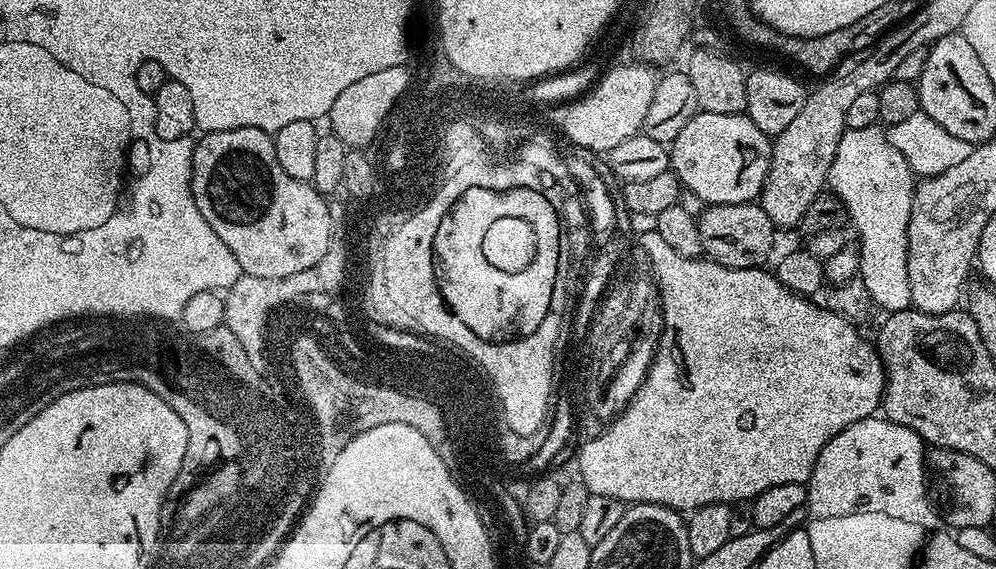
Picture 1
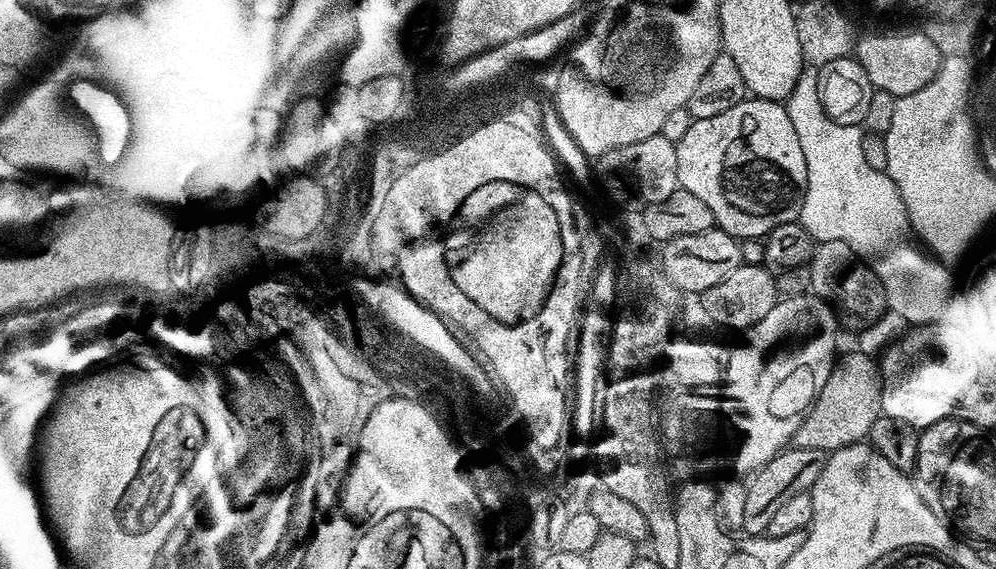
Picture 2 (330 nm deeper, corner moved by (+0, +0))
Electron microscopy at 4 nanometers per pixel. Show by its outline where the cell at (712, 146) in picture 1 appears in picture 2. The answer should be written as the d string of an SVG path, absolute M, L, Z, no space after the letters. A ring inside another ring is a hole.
M746 98L714 118L693 120L690 130L686 130L675 145L680 187L710 206L716 219L715 227L739 241L760 240L778 226L799 221L808 185L806 158L802 155L798 134L794 134L787 107L781 101Z

